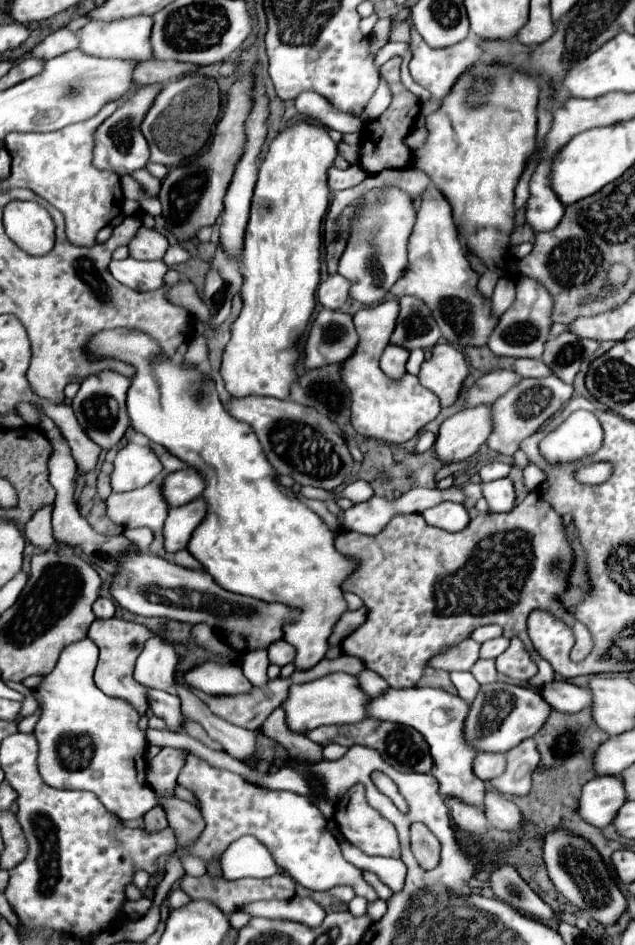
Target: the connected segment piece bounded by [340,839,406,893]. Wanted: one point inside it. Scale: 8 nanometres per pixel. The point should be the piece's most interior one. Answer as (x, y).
(392, 872)

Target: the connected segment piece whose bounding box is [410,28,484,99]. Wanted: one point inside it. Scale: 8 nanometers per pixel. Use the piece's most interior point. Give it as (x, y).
(436, 69)

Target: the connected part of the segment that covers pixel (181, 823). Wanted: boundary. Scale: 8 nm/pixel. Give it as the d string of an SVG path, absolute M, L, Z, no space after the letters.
M172 795L172 799L164 799L164 811L168 815L168 823L178 835L178 845L186 845L198 839L204 829L204 819L198 807Z

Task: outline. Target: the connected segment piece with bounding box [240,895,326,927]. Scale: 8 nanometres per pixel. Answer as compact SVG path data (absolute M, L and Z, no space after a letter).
M292 897L288 901L256 901L240 911L252 917L270 917L270 919L292 919L310 927L318 927L324 919L324 909L310 897Z

